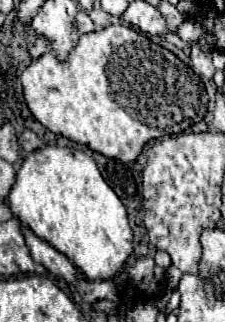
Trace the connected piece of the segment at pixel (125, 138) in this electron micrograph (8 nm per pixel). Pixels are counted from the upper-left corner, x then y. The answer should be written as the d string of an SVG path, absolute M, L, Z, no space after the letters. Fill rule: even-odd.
M110 25L102 31L80 35L78 45L64 63L58 61L52 51L44 53L24 69L20 81L30 113L46 129L122 163L134 163L148 141L184 133L208 113L208 93L200 77L172 51L152 43L146 35L128 25Z

